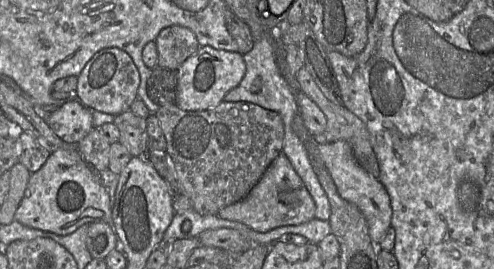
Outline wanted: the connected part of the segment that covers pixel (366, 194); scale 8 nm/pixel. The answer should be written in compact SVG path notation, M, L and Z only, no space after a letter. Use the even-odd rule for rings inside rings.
M344 140L318 144L318 154L329 171L339 195L354 204L364 215L369 229L369 235L374 243L379 245L391 227L392 207L390 196L378 178L369 174L359 165L354 157L351 145Z

